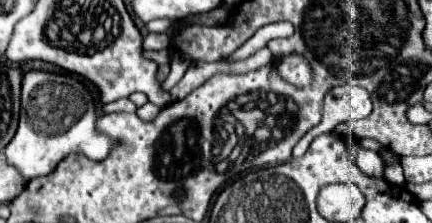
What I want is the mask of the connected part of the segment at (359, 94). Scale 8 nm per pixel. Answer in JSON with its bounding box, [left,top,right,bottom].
[293,85,373,159]

